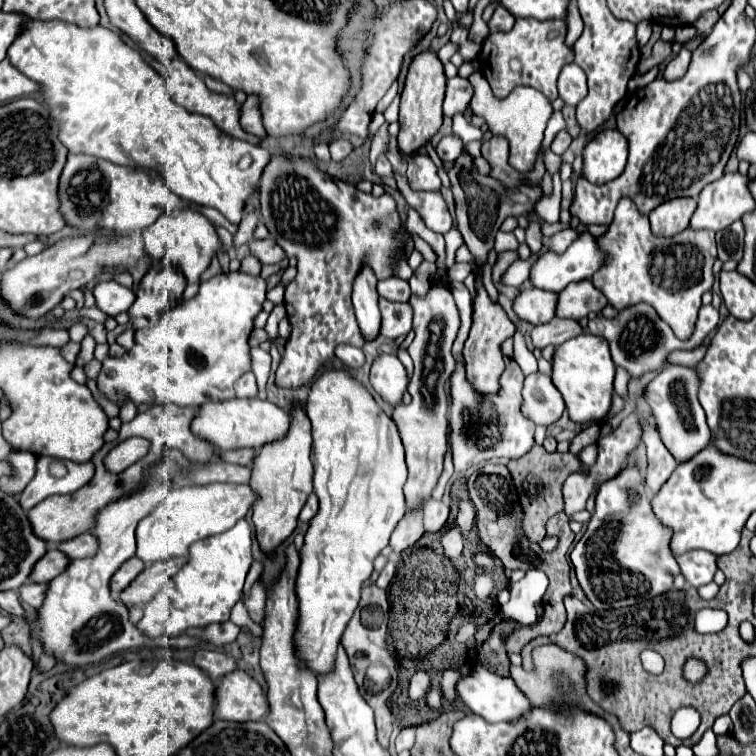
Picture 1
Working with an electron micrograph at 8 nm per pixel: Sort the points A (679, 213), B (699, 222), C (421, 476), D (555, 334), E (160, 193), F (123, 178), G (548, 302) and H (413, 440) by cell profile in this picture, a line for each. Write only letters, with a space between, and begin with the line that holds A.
A
B
C H
D
E F
G

